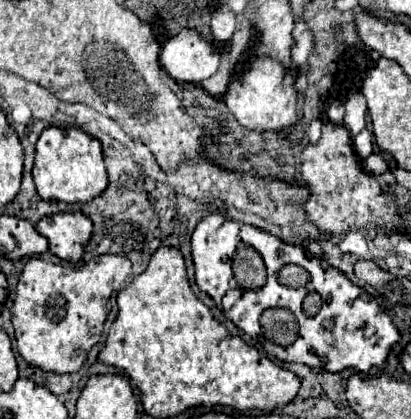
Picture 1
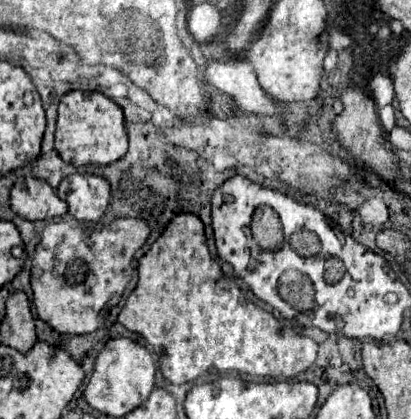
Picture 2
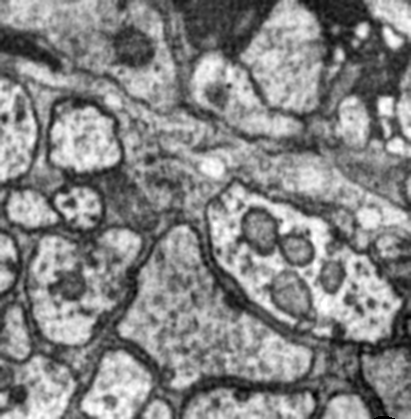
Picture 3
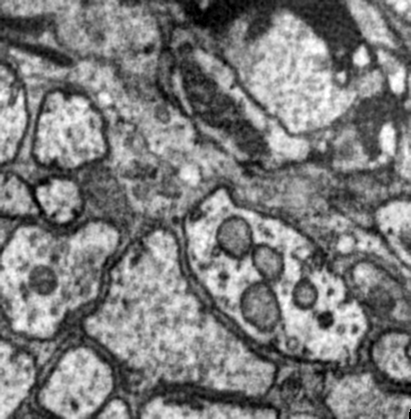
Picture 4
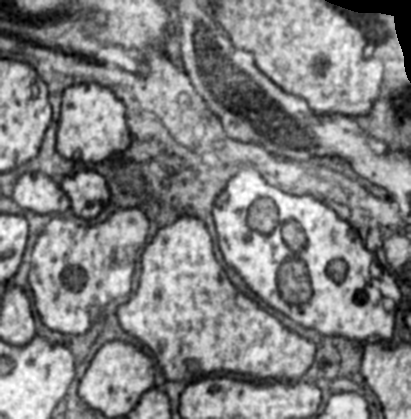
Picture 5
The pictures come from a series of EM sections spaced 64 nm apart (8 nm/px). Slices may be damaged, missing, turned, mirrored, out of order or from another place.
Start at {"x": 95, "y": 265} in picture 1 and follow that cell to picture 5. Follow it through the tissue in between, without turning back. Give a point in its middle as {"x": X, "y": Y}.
{"x": 74, "y": 267}

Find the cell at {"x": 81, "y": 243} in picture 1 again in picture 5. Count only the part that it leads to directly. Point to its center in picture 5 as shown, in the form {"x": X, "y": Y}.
{"x": 88, "y": 191}

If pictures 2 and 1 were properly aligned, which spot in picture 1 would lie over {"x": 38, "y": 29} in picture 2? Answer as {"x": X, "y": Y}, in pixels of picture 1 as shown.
{"x": 14, "y": 64}

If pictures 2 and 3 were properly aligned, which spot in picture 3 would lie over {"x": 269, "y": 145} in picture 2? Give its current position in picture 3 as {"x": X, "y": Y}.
{"x": 263, "y": 156}

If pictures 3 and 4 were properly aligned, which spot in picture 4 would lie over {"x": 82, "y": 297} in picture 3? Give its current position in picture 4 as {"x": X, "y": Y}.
{"x": 54, "y": 293}

